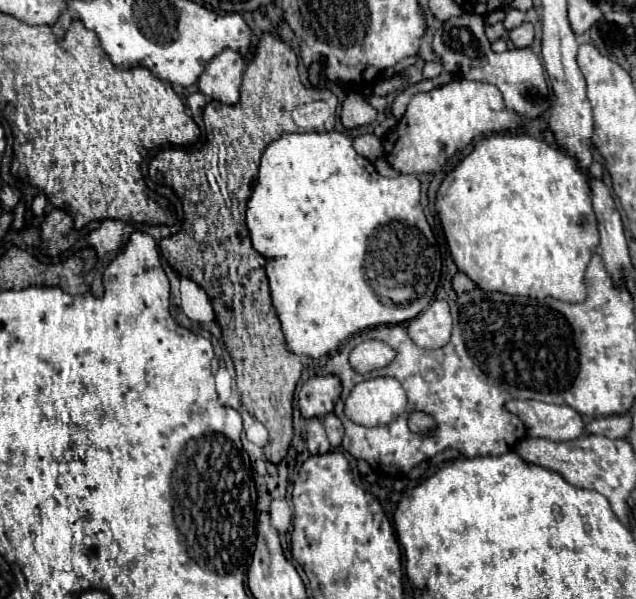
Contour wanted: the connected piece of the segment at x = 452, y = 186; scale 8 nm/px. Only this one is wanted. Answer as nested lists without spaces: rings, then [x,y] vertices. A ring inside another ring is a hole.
[[[491,134],[483,140],[479,140],[473,148],[473,152],[469,156],[465,156],[461,160],[461,164],[447,174],[447,178],[443,180],[443,184],[437,190],[437,210],[441,216],[441,224],[447,236],[447,244],[451,250],[451,256],[457,264],[457,268],[461,272],[465,272],[479,288],[487,290],[487,292],[503,292],[503,294],[511,294],[511,296],[531,296],[531,298],[557,298],[561,302],[583,302],[587,298],[587,288],[585,288],[585,270],[587,264],[591,260],[591,256],[598,251],[599,246],[599,230],[597,230],[597,220],[593,214],[593,206],[591,206],[591,192],[589,192],[589,180],[587,176],[579,170],[577,162],[573,158],[569,158],[563,150],[549,146],[533,136],[525,136],[525,134]]]

